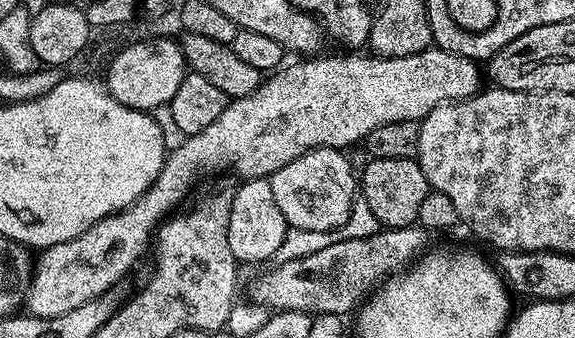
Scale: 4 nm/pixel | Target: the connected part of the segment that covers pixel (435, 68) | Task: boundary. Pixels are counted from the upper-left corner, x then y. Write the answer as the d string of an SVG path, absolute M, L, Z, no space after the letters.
M435 48L401 58L363 58L360 52L342 53L330 58L308 56L293 61L296 62L293 66L285 65L269 73L261 81L260 87L250 92L250 96L231 99L214 124L202 128L202 132L187 135L182 145L167 151L162 172L158 172L154 184L150 184L148 191L137 202L98 220L98 224L86 228L82 236L74 236L74 240L66 240L39 251L32 271L32 283L28 285L26 295L27 313L34 318L62 316L62 312L74 312L74 308L82 308L86 300L94 300L107 290L119 287L119 282L131 272L132 265L144 253L144 257L149 253L160 223L185 205L184 197L191 192L192 182L198 181L203 174L228 170L232 166L237 179L268 178L278 172L278 168L286 168L290 160L302 156L308 150L317 150L323 146L331 150L344 150L355 142L363 143L370 132L384 124L394 124L395 121L419 123L430 112L434 112L434 108L446 102L460 102L464 98L474 97L482 86L482 70L477 63Z

